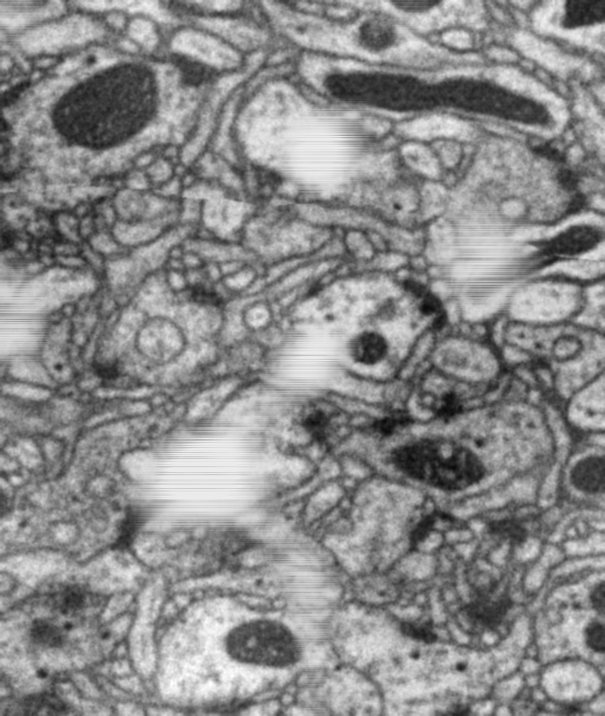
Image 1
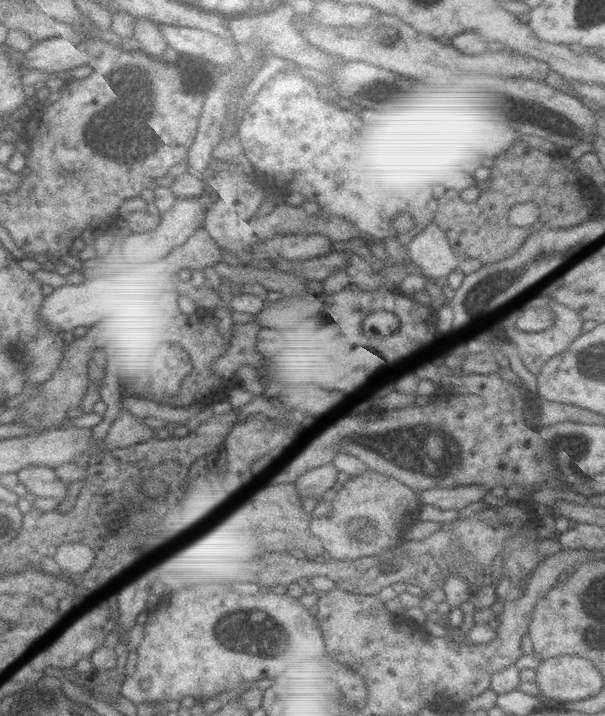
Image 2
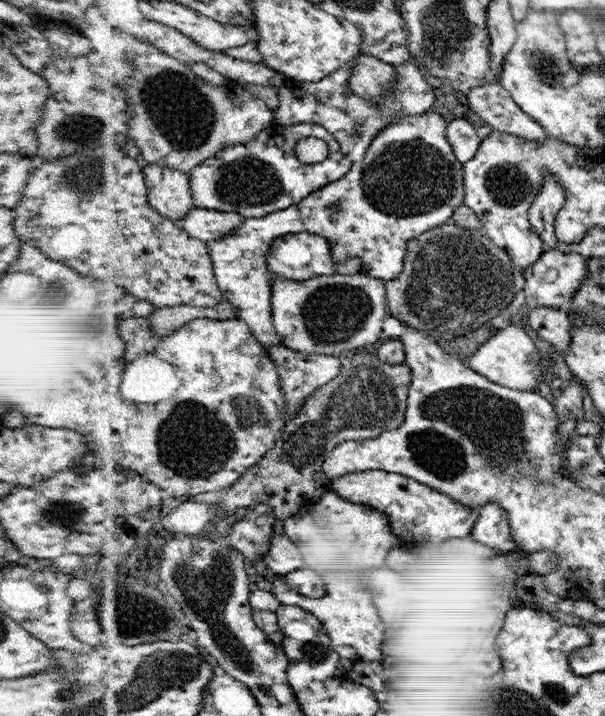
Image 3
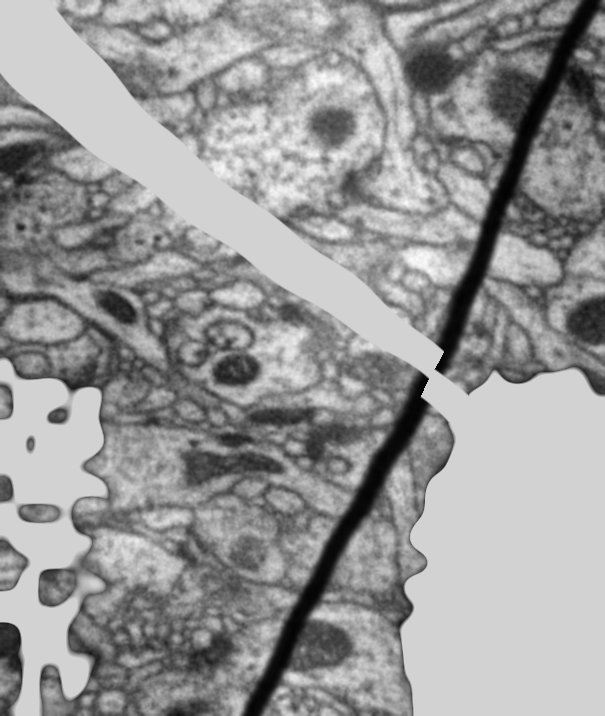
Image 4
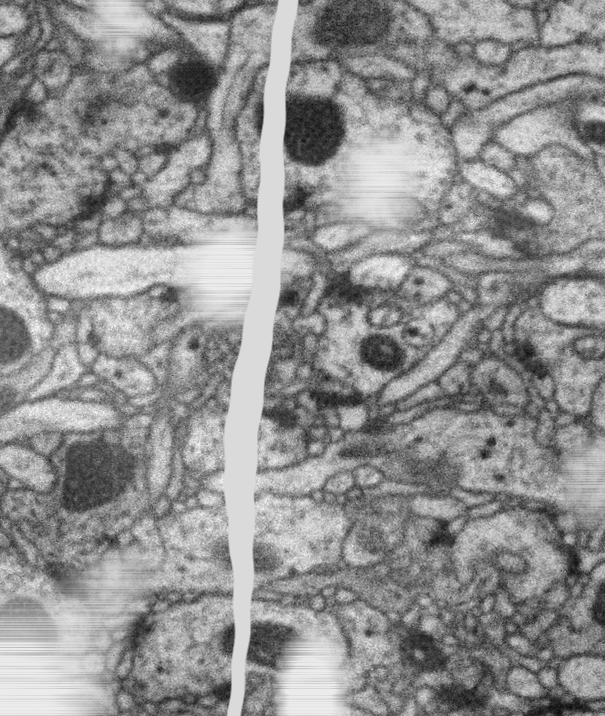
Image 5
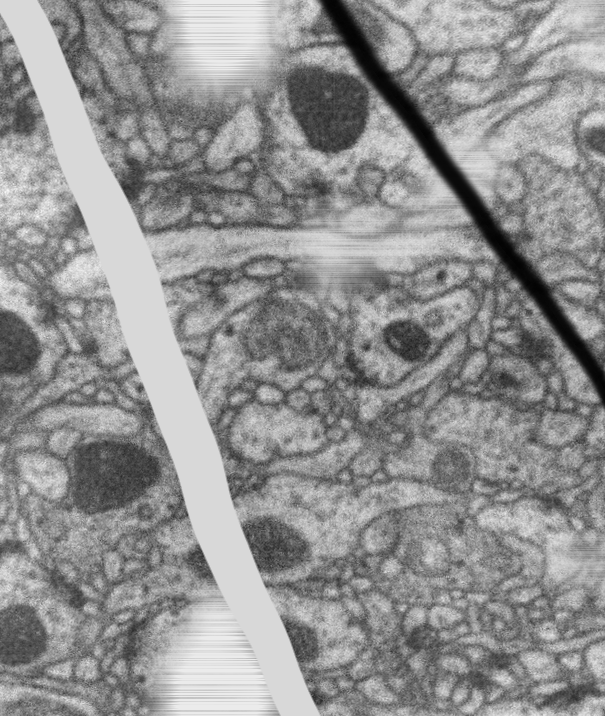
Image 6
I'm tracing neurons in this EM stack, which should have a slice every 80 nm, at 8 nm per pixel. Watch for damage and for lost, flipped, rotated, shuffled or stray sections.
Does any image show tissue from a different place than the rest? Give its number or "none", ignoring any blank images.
3

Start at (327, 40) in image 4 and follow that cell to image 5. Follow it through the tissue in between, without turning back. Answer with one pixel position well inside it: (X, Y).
(359, 20)

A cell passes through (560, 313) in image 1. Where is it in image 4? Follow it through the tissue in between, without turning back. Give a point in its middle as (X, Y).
(48, 322)

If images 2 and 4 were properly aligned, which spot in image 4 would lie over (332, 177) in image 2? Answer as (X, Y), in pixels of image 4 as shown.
(302, 164)

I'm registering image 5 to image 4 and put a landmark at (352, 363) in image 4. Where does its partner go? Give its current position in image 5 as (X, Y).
(278, 340)

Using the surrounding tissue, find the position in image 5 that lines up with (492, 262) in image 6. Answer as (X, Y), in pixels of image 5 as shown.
(480, 279)

